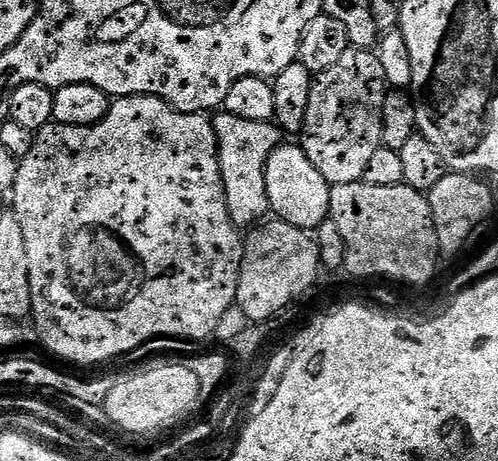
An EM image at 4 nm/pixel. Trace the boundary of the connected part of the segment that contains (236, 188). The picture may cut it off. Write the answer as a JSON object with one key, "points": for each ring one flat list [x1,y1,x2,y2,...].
{"points":[[227,112,217,113,212,118,212,127,220,142,220,167,230,216,238,227,255,227,270,214,266,196,266,164,270,152,282,145,282,131,275,121,242,120,242,116]]}

